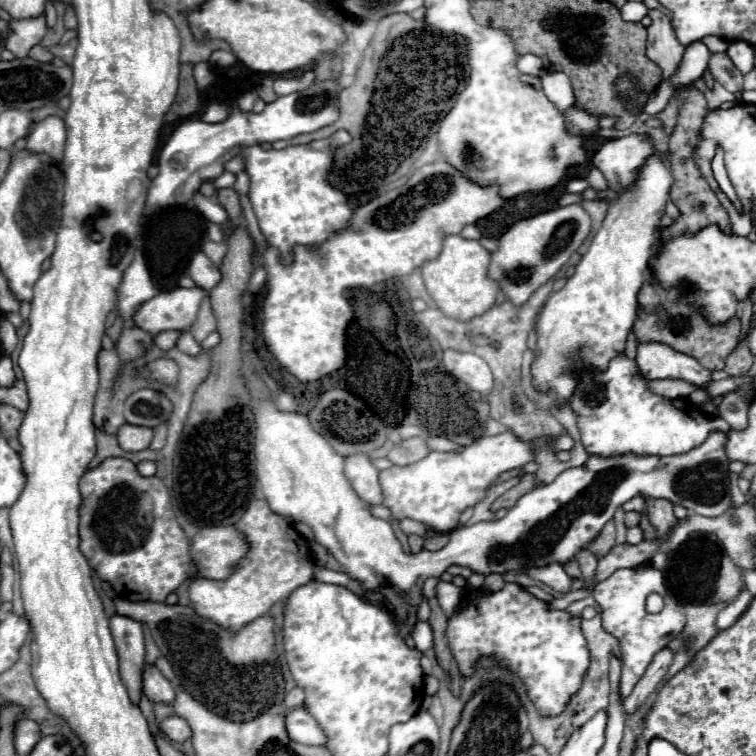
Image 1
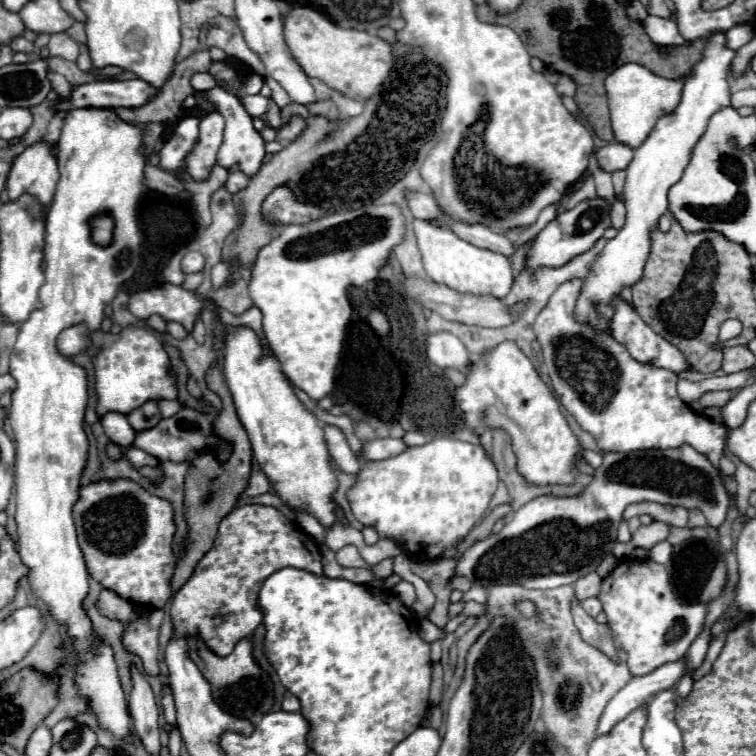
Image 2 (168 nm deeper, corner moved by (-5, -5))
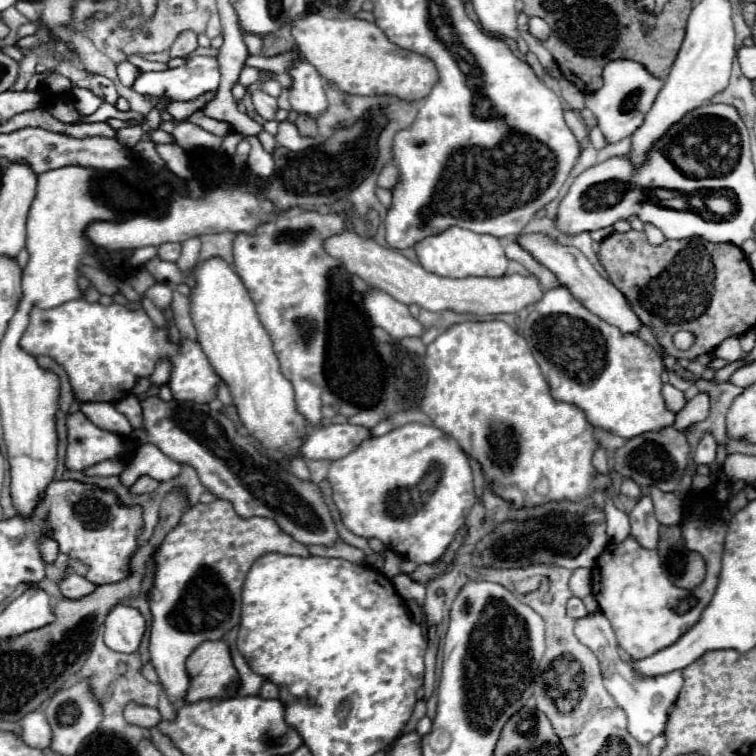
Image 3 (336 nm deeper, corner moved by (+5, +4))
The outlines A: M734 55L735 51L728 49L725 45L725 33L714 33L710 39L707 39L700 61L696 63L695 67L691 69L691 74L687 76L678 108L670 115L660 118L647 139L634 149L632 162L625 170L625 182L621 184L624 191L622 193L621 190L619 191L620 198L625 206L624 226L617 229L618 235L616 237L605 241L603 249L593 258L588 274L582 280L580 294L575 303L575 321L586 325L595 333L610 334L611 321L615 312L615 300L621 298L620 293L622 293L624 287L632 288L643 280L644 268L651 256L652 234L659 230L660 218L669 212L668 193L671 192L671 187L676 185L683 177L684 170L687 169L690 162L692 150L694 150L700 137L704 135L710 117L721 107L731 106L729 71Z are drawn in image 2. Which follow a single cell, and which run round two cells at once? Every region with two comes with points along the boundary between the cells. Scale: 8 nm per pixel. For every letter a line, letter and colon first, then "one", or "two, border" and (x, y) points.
A: one

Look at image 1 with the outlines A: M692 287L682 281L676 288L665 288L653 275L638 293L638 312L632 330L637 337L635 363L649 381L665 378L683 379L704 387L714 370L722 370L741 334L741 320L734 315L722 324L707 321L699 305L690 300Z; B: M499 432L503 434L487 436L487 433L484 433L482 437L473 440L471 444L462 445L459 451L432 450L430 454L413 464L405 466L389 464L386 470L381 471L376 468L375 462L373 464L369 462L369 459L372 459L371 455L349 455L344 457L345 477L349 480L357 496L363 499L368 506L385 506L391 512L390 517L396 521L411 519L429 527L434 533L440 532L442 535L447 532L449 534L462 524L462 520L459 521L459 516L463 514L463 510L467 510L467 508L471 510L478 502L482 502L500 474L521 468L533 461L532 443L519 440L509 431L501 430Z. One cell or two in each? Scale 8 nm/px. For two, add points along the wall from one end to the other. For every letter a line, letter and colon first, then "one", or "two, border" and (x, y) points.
A: two, border (638, 341), (656, 340), (667, 343), (678, 351), (691, 355), (711, 371)
B: two, border (379, 470), (378, 484), (381, 488), (381, 505)

